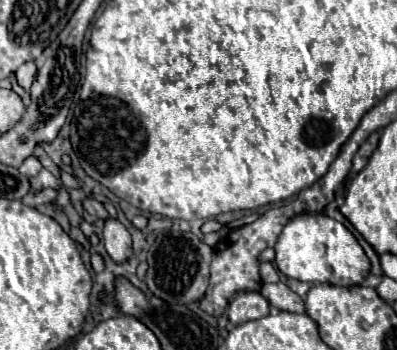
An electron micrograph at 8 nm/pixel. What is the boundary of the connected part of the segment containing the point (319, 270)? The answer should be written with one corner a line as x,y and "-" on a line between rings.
296,215
284,227
274,249
278,269
290,279
352,287
360,285
370,273
370,261
356,237
328,215

